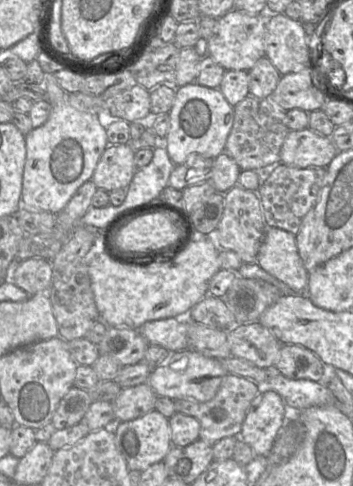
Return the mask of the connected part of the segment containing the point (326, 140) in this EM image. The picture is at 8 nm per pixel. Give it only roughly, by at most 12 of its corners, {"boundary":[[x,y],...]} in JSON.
{"boundary":[[307,127],[288,132],[280,162],[326,168],[337,153],[330,137]]}

